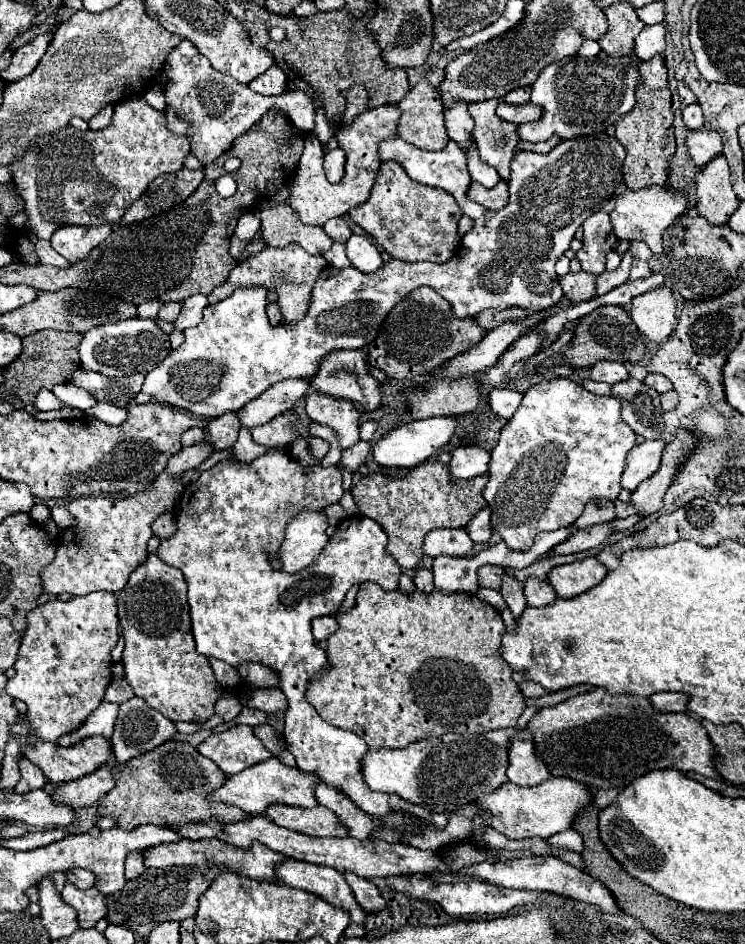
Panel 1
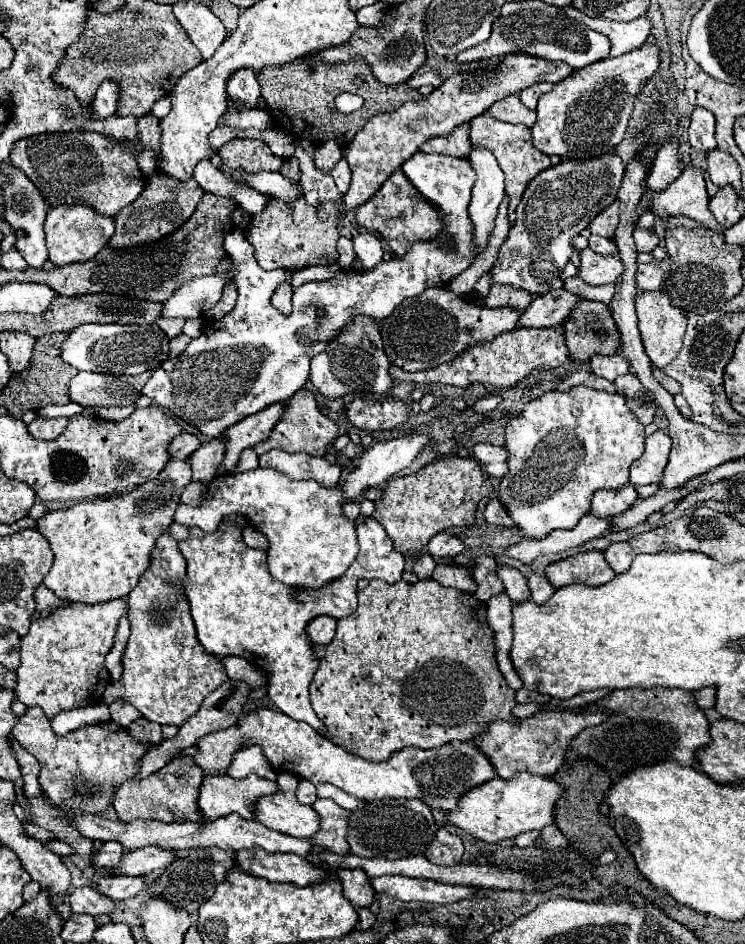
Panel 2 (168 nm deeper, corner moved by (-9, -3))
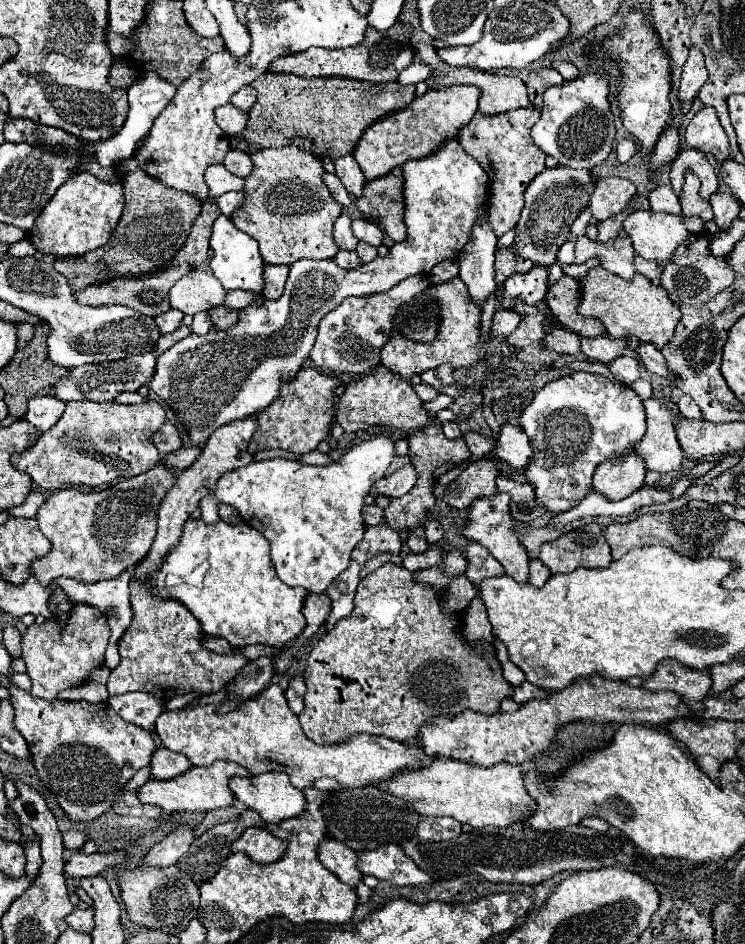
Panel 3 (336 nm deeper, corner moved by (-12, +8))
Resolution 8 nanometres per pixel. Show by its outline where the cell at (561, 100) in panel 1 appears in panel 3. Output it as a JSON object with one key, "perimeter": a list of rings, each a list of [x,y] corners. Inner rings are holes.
{"perimeter":[[[596,69],[546,89],[540,119],[532,127],[532,139],[546,155],[556,157],[560,165],[572,169],[594,169],[610,155],[616,139],[616,127],[608,101],[608,77],[606,69]]]}

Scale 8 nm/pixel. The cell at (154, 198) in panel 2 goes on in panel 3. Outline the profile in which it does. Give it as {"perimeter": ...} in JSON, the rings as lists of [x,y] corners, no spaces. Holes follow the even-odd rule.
{"perimeter":[[[132,171],[122,179],[126,205],[122,211],[122,217],[106,245],[100,249],[94,249],[80,257],[60,257],[56,259],[54,267],[58,273],[62,273],[68,279],[68,285],[78,291],[84,285],[92,285],[102,281],[102,269],[112,267],[122,275],[142,275],[148,271],[154,271],[162,267],[164,263],[172,261],[176,251],[184,245],[190,227],[198,213],[202,211],[202,203],[196,201],[190,193],[178,193],[176,189],[168,189],[166,185],[160,185],[154,177],[148,177],[144,171]]]}

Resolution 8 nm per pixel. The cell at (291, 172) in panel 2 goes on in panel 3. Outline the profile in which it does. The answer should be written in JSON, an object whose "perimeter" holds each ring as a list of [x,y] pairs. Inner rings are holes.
{"perimeter":[[[296,145],[264,149],[260,153],[254,153],[252,161],[254,171],[246,177],[246,187],[242,191],[244,203],[232,215],[234,225],[258,241],[260,255],[270,265],[292,265],[300,259],[332,259],[340,251],[332,237],[332,225],[342,213],[342,205],[330,195],[328,187],[320,179],[324,171],[322,161]]]}

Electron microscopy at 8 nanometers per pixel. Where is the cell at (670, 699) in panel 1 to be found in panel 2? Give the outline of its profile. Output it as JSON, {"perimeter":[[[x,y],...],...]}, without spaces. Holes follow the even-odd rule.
{"perimeter":[[[709,686],[709,688],[703,688],[703,690],[697,690],[695,692],[695,702],[701,710],[707,710],[707,708],[713,708],[715,706],[715,686]]]}

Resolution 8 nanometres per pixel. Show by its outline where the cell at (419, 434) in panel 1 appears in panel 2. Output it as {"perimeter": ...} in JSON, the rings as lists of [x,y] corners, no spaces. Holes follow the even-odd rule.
{"perimeter":[[[427,434],[375,442],[359,456],[353,472],[333,488],[319,486],[315,480],[291,480],[273,468],[255,468],[235,476],[215,478],[209,484],[203,504],[195,508],[181,504],[175,512],[175,522],[183,526],[197,526],[203,532],[215,532],[221,518],[229,514],[243,514],[247,524],[269,540],[269,572],[287,586],[317,590],[323,584],[341,578],[359,552],[355,520],[349,520],[343,514],[343,504],[355,500],[367,488],[387,484],[397,472],[411,466],[425,446],[429,446]]]}

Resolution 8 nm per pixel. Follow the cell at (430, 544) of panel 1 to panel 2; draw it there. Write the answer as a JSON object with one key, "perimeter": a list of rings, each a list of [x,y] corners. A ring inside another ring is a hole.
{"perimeter":[[[439,532],[439,534],[435,534],[431,540],[429,540],[429,544],[427,544],[427,552],[435,558],[453,558],[455,554],[459,554],[459,552],[463,552],[465,550],[465,544],[461,542],[461,540],[457,540],[457,538],[453,538],[453,536],[449,536],[449,534],[445,534],[445,532]]]}

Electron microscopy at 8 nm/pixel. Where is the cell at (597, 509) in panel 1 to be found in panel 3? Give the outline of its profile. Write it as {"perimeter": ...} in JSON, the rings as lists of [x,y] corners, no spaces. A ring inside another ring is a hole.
{"perimeter":[[[634,453],[604,461],[594,471],[594,491],[608,497],[610,501],[620,501],[644,487],[644,461]]]}

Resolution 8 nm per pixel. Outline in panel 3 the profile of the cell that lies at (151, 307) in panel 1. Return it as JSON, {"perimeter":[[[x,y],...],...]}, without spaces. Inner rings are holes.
{"perimeter":[[[190,271],[170,289],[170,305],[186,315],[196,315],[224,303],[226,289],[212,271]]]}

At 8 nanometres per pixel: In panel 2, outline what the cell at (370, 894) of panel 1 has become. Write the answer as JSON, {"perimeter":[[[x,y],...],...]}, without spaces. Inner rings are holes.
{"perimeter":[[[337,868],[335,874],[341,880],[343,886],[343,896],[355,906],[355,908],[365,908],[373,902],[373,888],[369,888],[367,874],[361,868],[349,870],[349,868]]]}

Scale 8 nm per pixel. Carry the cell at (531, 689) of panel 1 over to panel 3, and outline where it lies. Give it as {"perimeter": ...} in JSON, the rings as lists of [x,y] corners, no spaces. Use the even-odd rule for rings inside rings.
{"perimeter":[[[522,681],[518,687],[514,687],[514,701],[516,703],[526,703],[526,701],[530,701],[530,699],[544,699],[544,697],[548,697],[550,693],[546,691],[546,689],[540,689],[540,687],[536,687],[536,685],[530,685],[528,681]]]}

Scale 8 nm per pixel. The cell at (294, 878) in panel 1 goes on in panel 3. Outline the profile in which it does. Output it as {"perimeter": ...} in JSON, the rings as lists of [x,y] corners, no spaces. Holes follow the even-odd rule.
{"perimeter":[[[250,827],[232,843],[232,851],[246,853],[254,863],[274,863],[276,859],[284,857],[286,841],[274,837],[264,827]]]}

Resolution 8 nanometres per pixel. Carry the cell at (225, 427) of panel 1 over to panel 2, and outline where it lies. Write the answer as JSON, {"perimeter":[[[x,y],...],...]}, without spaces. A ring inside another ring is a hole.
{"perimeter":[[[213,438],[201,444],[201,448],[187,458],[193,470],[193,480],[205,480],[205,484],[209,484],[215,476],[217,464],[221,464],[223,452],[225,452],[225,442],[221,438]]]}

